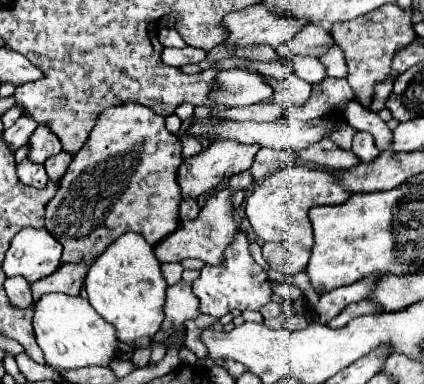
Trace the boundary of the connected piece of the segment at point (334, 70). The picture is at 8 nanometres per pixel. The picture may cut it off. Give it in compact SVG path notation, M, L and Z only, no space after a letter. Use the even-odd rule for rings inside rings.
M331 49L331 53L325 53L325 57L319 57L327 69L329 77L347 77L347 63L341 49Z

